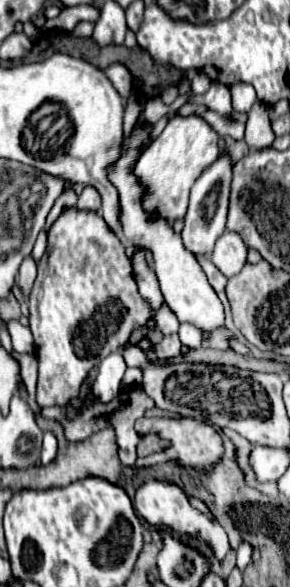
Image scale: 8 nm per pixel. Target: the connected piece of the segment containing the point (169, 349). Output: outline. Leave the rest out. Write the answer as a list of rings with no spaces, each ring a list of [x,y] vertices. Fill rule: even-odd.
[[[173,333],[173,335],[163,337],[163,341],[153,347],[153,361],[175,357],[179,353],[181,353],[181,341],[179,341],[179,335]]]

